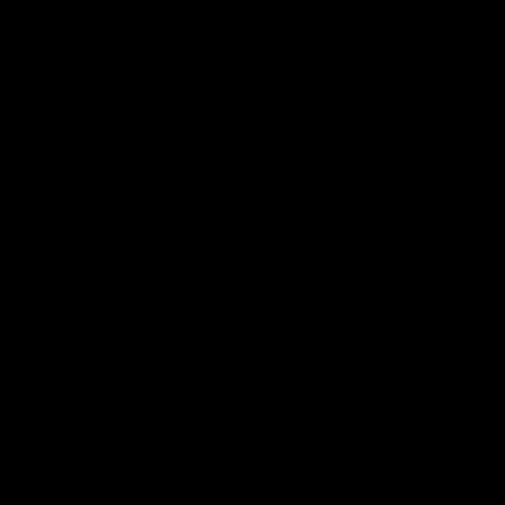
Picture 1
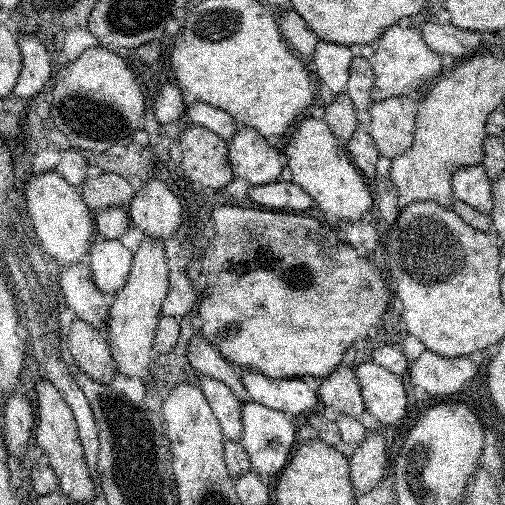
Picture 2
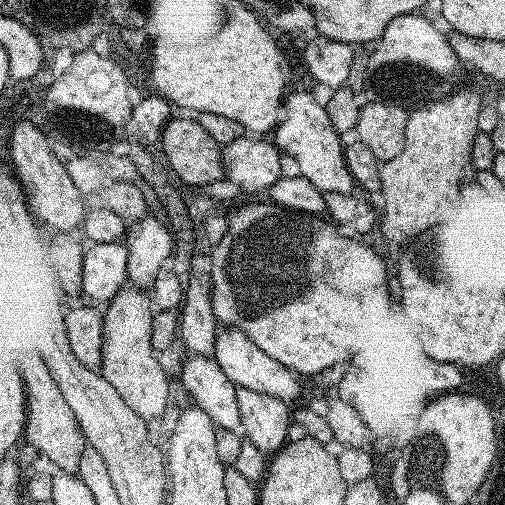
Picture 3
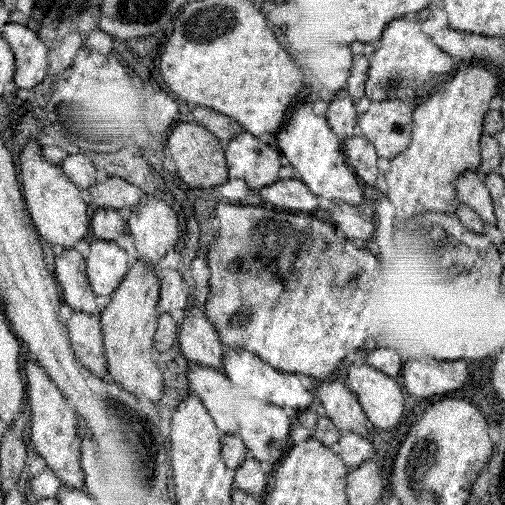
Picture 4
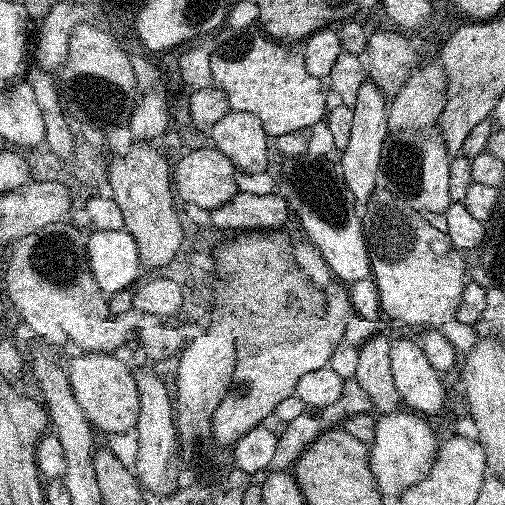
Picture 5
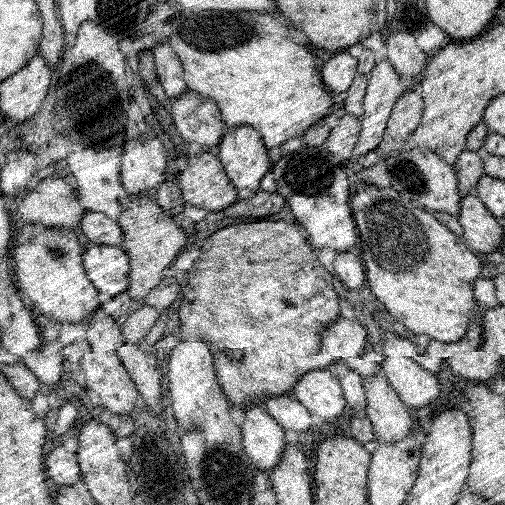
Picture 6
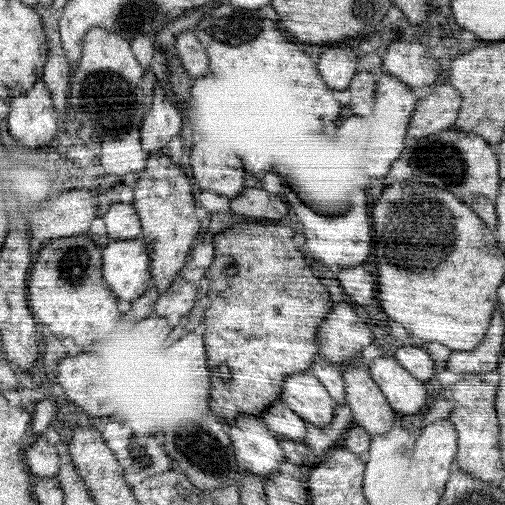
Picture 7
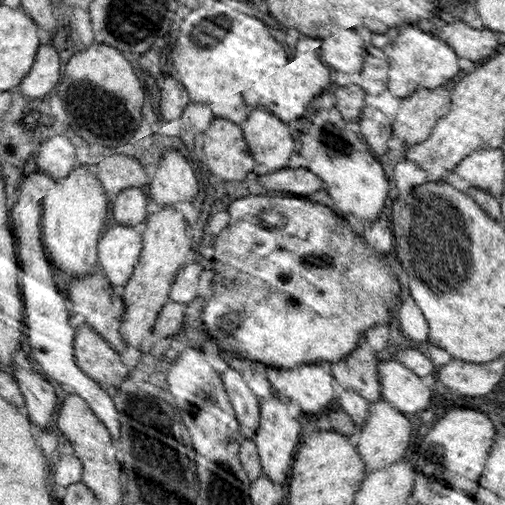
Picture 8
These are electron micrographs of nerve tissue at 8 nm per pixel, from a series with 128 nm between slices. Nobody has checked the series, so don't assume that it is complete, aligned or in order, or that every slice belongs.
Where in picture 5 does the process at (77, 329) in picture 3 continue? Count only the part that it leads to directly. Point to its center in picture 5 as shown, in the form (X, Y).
(103, 385)

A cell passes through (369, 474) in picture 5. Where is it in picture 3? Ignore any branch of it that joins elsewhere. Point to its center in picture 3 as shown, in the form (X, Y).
(302, 499)

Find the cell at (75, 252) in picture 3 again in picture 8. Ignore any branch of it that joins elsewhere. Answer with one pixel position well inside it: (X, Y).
(91, 293)

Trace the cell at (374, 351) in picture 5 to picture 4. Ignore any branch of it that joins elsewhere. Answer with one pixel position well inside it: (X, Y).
(366, 483)

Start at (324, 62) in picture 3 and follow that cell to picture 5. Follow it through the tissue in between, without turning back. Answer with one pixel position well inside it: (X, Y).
(323, 48)

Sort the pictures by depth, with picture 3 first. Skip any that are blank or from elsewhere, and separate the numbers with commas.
3, 4, 2, 8, 6, 7, 5

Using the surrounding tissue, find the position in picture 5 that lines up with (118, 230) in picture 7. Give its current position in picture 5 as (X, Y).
(98, 222)

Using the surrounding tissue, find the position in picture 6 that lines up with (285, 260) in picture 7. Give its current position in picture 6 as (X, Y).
(284, 256)

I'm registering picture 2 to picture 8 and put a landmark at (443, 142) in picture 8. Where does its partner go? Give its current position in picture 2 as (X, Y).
(427, 154)

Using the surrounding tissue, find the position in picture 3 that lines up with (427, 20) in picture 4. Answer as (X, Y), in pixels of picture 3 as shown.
(427, 20)

